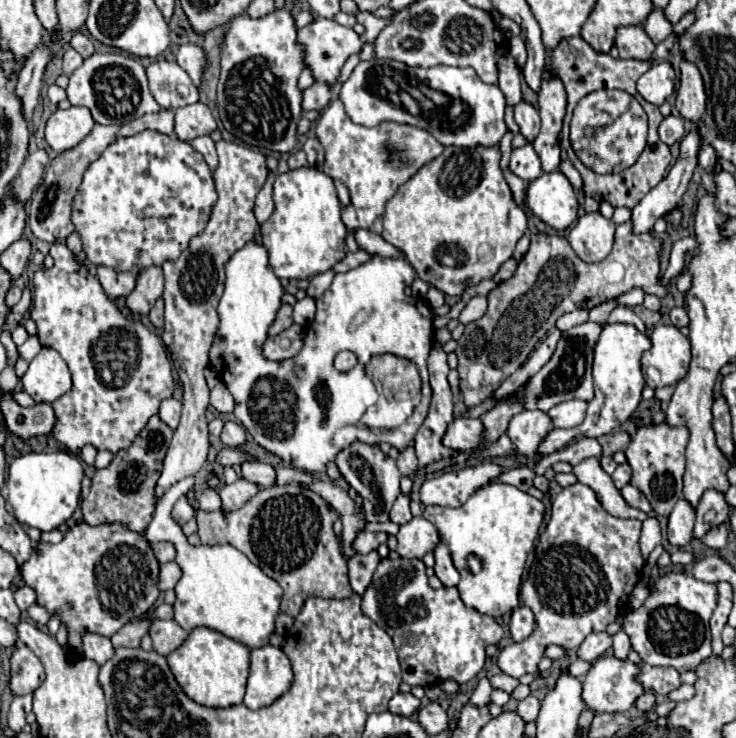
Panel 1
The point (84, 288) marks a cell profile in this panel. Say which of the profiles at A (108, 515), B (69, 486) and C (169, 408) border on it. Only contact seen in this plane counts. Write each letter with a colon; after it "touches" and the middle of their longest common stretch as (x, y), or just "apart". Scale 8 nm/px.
A: touches (137, 434)
B: touches (69, 452)
C: touches (161, 402)

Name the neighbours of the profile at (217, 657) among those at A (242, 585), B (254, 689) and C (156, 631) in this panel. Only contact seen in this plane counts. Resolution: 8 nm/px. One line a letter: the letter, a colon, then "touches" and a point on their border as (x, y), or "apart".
A: touches (222, 633)
B: touches (247, 676)
C: touches (179, 646)

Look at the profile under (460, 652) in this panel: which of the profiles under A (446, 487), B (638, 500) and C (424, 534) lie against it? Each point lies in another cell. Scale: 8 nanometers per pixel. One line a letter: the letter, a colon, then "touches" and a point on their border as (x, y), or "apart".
A: apart
B: apart
C: touches (410, 558)

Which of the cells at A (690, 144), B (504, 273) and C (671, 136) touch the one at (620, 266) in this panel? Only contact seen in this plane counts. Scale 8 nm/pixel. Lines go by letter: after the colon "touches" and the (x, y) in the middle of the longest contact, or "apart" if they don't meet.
A: touches (638, 233)
B: touches (511, 276)
C: apart

